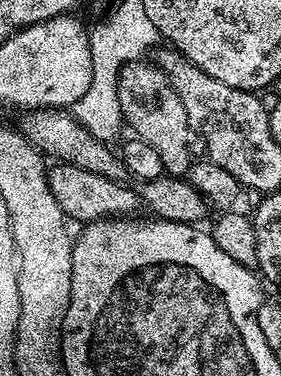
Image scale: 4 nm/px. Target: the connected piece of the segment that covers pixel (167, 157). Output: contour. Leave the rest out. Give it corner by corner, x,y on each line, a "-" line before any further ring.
147,60
126,62
119,73
117,84
119,107
123,113
123,121
134,137
145,140
161,156
164,171
171,176
187,176
197,161
197,155
191,151
193,131
187,119
185,104
181,104
181,96
171,87
162,69
150,66

